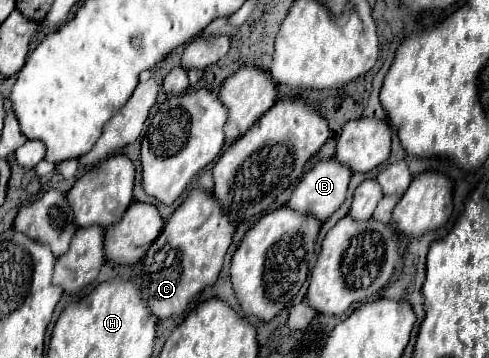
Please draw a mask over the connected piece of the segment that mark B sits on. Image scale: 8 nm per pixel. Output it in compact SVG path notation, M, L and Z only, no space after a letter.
M335 158L321 160L305 172L287 204L297 212L313 214L325 222L345 202L349 178L349 166L343 166Z

